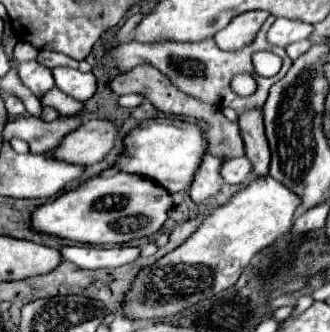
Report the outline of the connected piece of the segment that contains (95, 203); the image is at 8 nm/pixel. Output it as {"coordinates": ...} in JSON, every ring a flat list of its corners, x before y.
{"coordinates":[[114,172,110,176,90,178,54,202,42,204,40,210,34,212,32,226,38,232,82,244,124,244,134,238,154,236,168,220,168,208,172,206,172,194,150,178]]}

